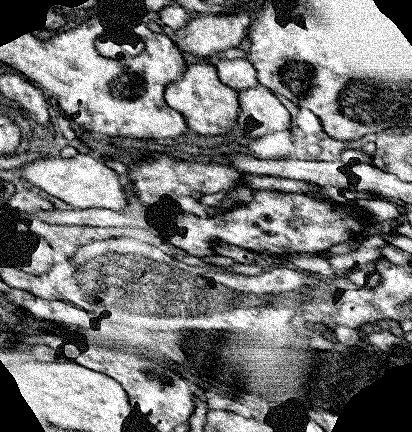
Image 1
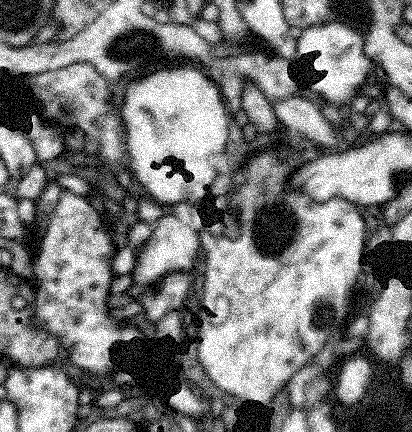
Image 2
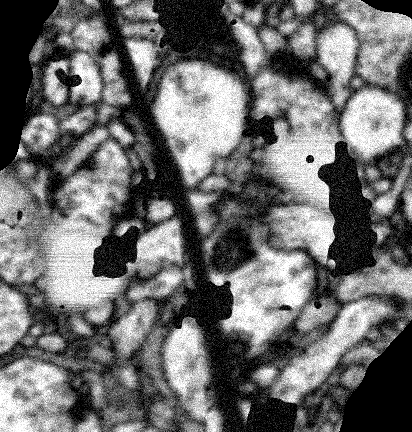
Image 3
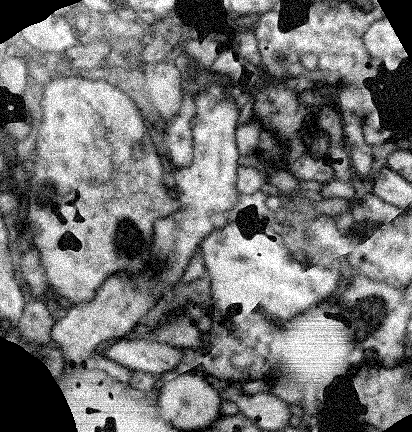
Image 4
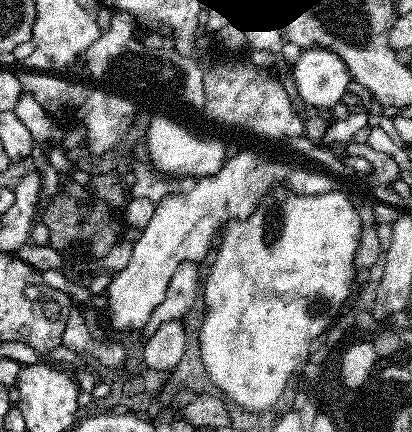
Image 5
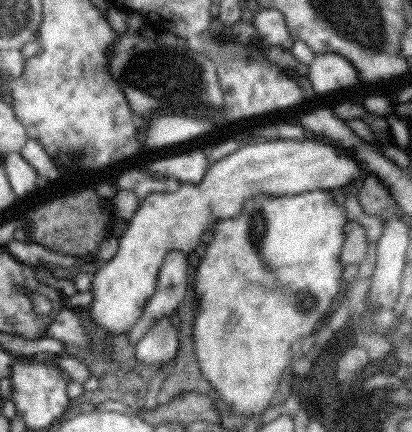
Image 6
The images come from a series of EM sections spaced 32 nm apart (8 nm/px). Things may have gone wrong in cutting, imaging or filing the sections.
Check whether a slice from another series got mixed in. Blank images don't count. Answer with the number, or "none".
1

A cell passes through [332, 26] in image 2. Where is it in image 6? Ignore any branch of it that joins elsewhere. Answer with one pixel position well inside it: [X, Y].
[335, 79]

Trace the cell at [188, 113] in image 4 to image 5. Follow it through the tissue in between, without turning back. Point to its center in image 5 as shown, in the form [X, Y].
[181, 294]

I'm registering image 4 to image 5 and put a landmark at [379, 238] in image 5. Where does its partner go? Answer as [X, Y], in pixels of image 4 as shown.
[30, 281]

